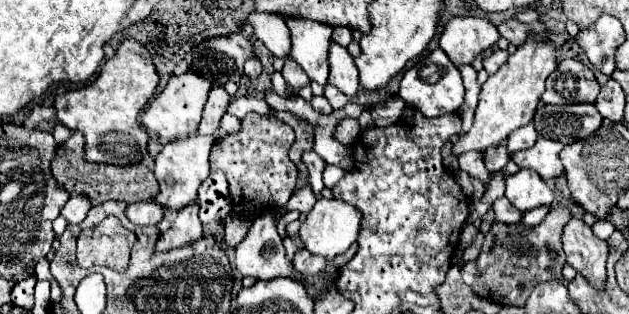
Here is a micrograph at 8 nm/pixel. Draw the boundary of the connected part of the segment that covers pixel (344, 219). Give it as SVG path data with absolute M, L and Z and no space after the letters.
M320 198L320 200L316 200L314 208L306 216L306 220L302 222L298 234L300 234L300 240L308 252L322 256L326 260L334 260L334 256L346 252L350 248L350 244L356 242L358 232L360 232L360 224L362 224L362 214L356 206L352 206L348 202L334 200L334 198L332 200Z

